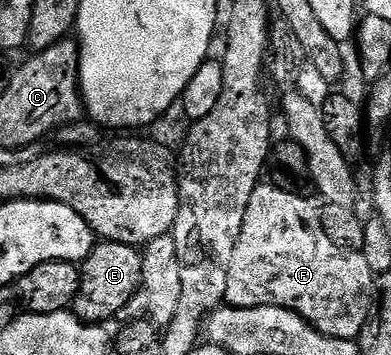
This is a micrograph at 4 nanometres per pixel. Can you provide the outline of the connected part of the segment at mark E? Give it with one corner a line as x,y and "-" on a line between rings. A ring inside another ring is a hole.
98,242
91,249
88,257
80,264
80,269
79,293
75,297
71,310
83,322
94,325
108,324
108,319
115,318
133,298
138,298
141,289
141,278
143,277
143,261
138,248
131,245
123,245
122,243

